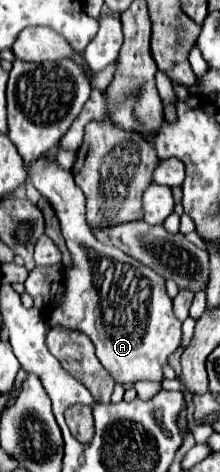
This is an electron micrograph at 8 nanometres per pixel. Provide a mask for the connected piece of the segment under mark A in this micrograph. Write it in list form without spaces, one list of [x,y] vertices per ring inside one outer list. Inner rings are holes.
[[[44,154],[30,162],[28,176],[34,188],[54,208],[66,246],[74,260],[74,268],[66,270],[64,276],[64,302],[60,308],[50,310],[48,326],[60,324],[84,332],[94,342],[96,356],[102,366],[120,384],[136,384],[140,380],[162,382],[162,368],[168,356],[180,348],[182,340],[182,322],[174,316],[172,300],[164,288],[164,278],[122,250],[104,246],[94,238],[90,226],[86,224],[84,194],[76,186],[72,172],[62,170],[58,162]],[[108,268],[112,268],[112,280],[106,278]],[[108,284],[112,288],[112,298]]]

